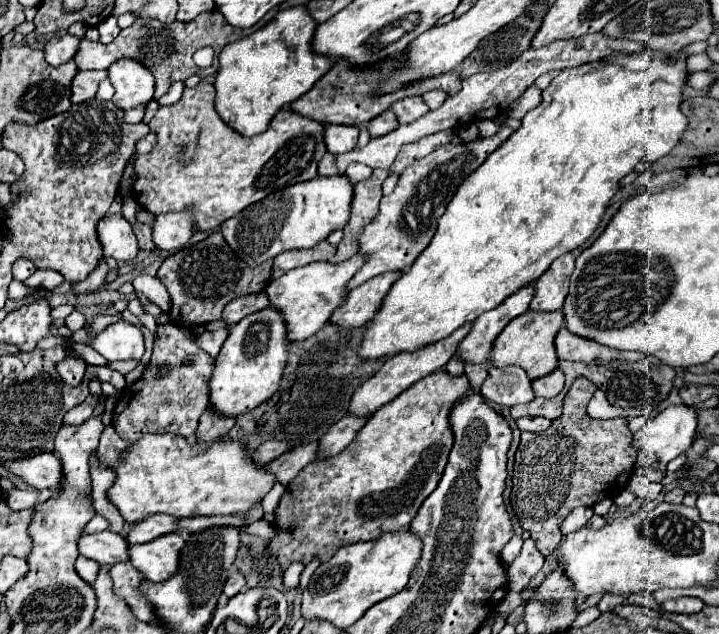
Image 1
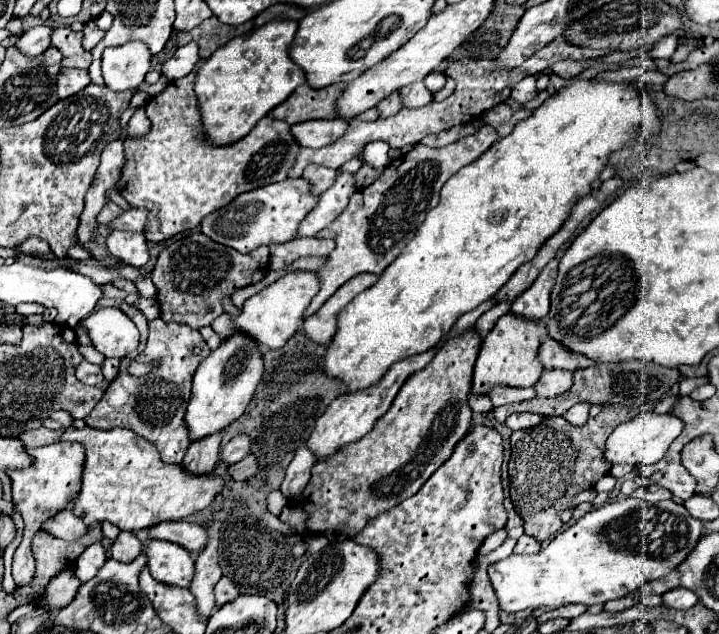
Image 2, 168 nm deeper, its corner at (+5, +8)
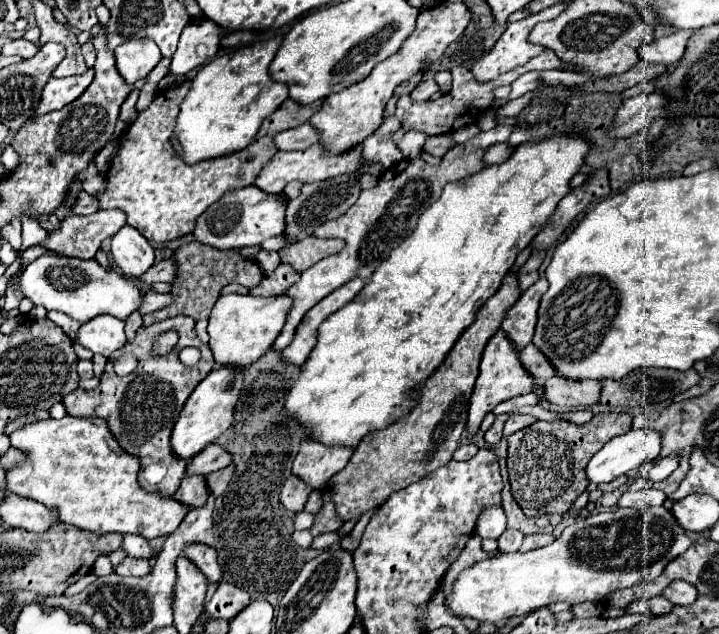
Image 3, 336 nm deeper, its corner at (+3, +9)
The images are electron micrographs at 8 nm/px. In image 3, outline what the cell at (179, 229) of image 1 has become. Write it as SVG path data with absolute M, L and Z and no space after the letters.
M98 210L90 216L68 216L58 228L48 232L48 238L40 242L44 250L72 256L94 258L102 240L114 236L126 224L122 210Z

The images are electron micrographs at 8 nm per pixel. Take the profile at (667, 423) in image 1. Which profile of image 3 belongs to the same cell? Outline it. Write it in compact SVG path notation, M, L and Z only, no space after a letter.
M630 430L612 438L600 452L596 452L588 466L588 480L594 484L612 482L614 478L654 460L660 454L660 434L654 430Z

